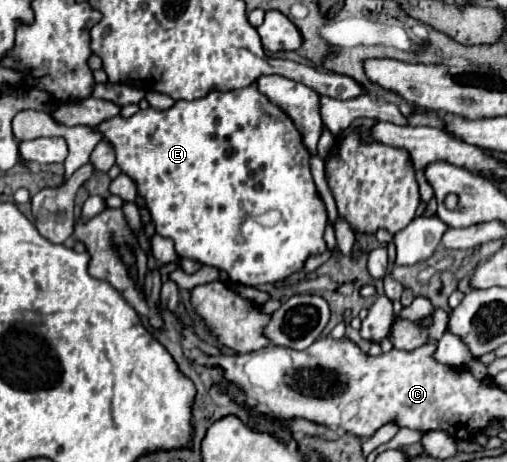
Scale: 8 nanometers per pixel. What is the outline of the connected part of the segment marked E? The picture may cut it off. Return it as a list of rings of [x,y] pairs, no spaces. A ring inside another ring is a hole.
[[[250,84],[242,90],[230,90],[230,92],[210,92],[204,98],[198,100],[178,100],[170,110],[158,112],[154,108],[146,108],[146,110],[138,110],[132,118],[124,120],[120,116],[102,122],[100,126],[96,126],[100,132],[104,132],[104,140],[110,142],[116,150],[116,158],[118,158],[118,166],[122,172],[126,172],[138,188],[138,194],[142,198],[146,198],[148,210],[152,210],[152,220],[156,224],[156,232],[160,236],[168,236],[174,246],[176,252],[180,256],[186,256],[190,260],[198,260],[206,266],[216,266],[218,270],[228,272],[228,276],[244,286],[260,286],[260,284],[270,284],[276,280],[284,280],[286,276],[298,272],[306,258],[310,254],[320,254],[326,250],[326,242],[324,242],[324,228],[326,228],[326,208],[324,202],[320,200],[320,194],[314,186],[312,174],[310,174],[310,154],[302,144],[302,136],[300,132],[294,128],[294,122],[278,108],[274,106],[264,94],[258,92],[256,84]]]

